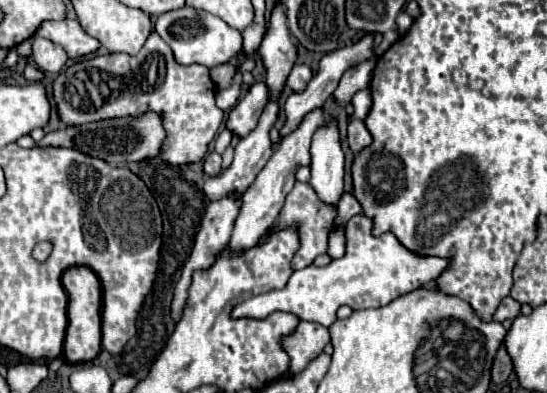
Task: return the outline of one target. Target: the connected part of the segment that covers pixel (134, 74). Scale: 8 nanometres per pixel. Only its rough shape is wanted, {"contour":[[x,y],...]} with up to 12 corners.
{"contour":[[155,32],[53,82],[67,126],[159,114],[145,164],[203,160],[225,116],[201,64]]}

